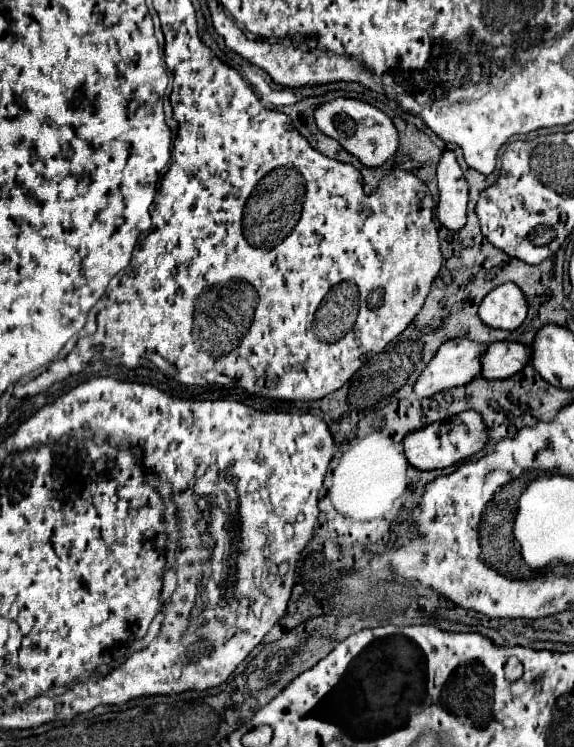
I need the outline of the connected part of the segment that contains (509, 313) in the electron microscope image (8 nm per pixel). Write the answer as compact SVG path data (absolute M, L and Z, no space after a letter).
M501 284L483 298L479 318L491 328L515 330L527 318L527 298L517 284Z

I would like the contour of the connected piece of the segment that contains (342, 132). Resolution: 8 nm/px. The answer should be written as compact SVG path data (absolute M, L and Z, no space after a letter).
M337 98L315 110L315 120L321 132L335 138L349 154L359 158L367 168L379 168L395 156L399 148L399 132L393 120L379 108L353 98Z

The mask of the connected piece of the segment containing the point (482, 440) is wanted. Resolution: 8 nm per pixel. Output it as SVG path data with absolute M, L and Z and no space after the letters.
M465 410L449 420L429 424L417 432L407 434L403 440L403 446L405 446L407 460L417 470L437 470L437 468L447 468L447 466L467 460L469 456L483 450L487 440L489 440L489 428L485 426L481 414L475 410Z

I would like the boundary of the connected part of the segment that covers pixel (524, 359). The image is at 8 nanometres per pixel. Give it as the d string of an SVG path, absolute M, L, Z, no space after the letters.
M493 342L487 346L481 376L487 380L509 378L523 370L533 358L531 346L519 342Z

